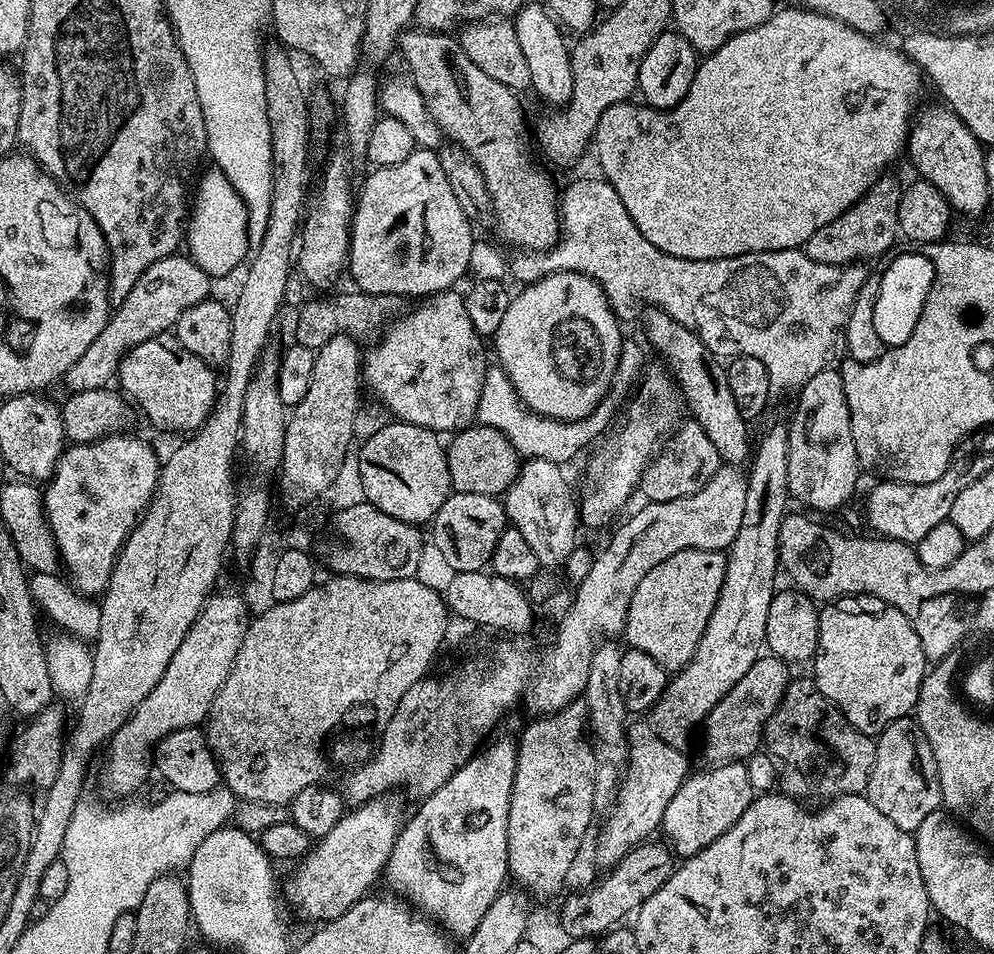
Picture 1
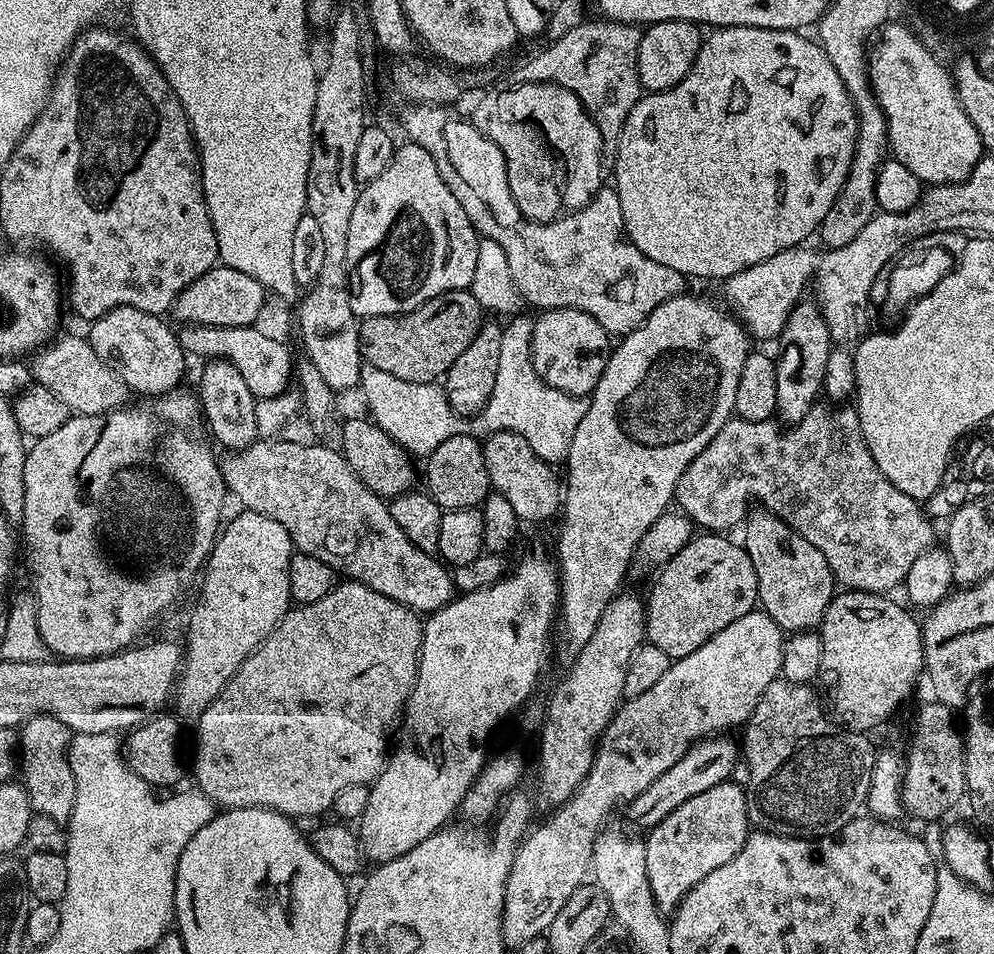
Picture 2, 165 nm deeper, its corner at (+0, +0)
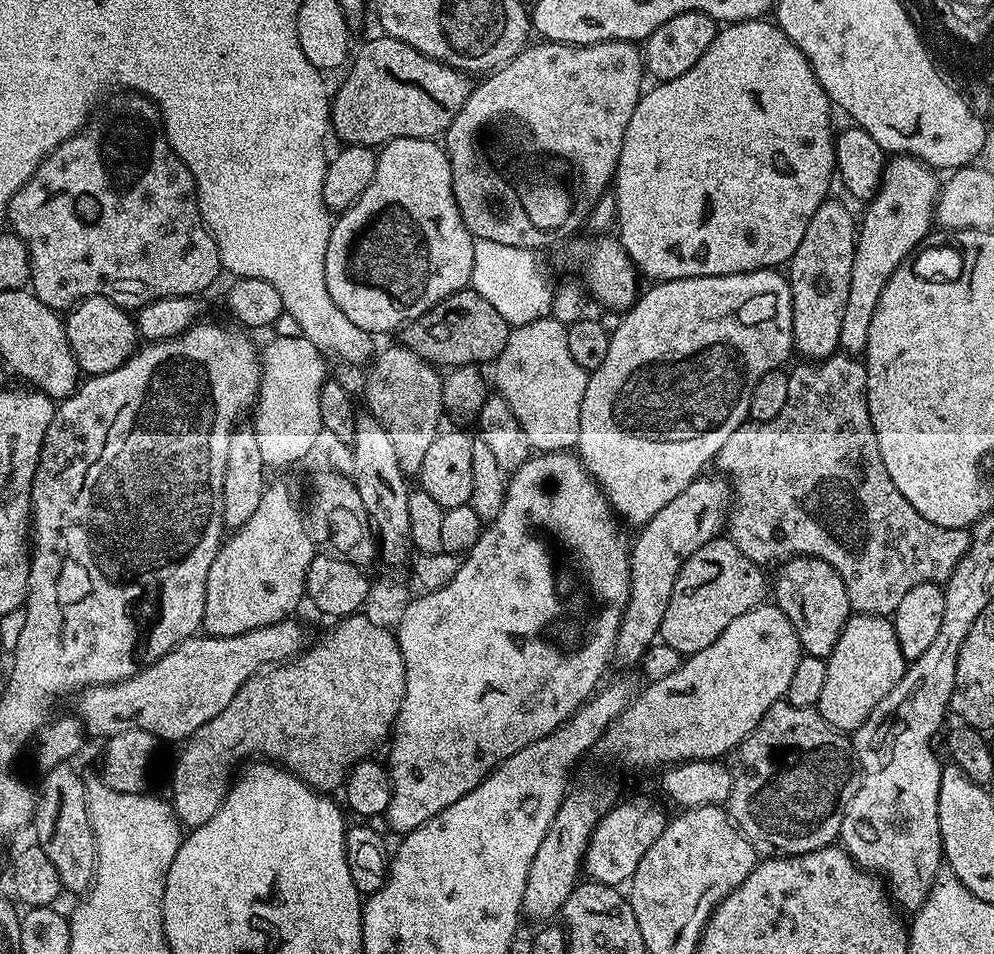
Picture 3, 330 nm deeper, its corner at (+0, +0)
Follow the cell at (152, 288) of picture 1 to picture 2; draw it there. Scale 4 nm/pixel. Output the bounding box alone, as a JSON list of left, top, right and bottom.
[174,266,266,328]

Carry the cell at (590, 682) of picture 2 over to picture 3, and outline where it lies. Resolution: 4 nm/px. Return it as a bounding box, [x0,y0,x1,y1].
[616,475,728,665]

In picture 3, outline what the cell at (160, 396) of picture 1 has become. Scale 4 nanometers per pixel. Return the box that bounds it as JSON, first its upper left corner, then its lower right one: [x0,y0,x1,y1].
[63,296,138,376]

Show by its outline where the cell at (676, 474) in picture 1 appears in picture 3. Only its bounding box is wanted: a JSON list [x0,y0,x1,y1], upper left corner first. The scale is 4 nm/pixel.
[714,354,972,617]

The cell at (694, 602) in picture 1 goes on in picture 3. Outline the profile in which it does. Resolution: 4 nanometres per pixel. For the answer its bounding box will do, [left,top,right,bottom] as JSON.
[659,538,764,657]

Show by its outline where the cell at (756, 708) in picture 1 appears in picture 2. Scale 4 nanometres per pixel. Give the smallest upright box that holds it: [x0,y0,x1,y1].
[627,738,738,830]

